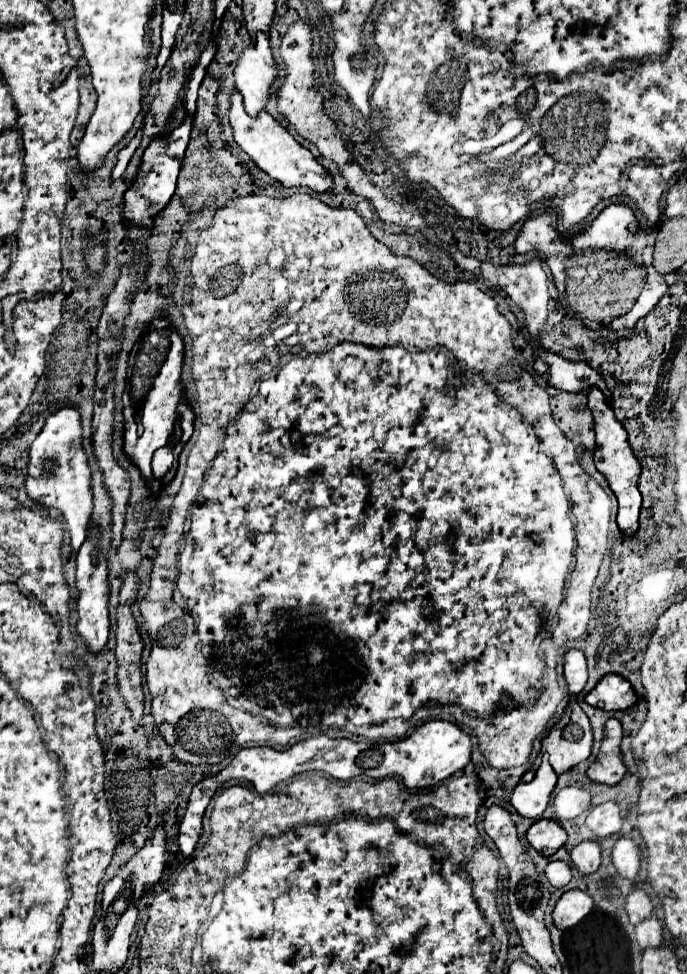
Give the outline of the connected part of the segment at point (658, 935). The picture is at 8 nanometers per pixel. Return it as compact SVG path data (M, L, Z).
M656 917L644 919L636 927L636 941L642 949L644 947L660 947L660 943L662 943L662 925L660 925L660 921Z

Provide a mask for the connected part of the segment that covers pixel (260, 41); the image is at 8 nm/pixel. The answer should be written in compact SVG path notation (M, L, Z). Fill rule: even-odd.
M258 33L256 43L250 43L242 49L242 55L234 67L234 79L236 89L244 97L246 113L260 113L270 95L270 85L276 79L270 43L264 33Z

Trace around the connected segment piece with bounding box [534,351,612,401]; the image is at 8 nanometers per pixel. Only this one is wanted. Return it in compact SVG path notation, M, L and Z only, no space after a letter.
M538 351L534 369L548 381L548 385L560 391L588 391L590 387L598 387L604 391L606 399L612 401L612 393L608 391L604 379L588 363L572 363L556 353Z

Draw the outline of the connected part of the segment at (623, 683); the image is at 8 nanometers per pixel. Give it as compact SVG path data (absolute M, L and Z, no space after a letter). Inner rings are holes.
M606 675L598 681L598 685L586 695L586 703L604 711L628 709L636 703L636 693L632 685L620 675Z

